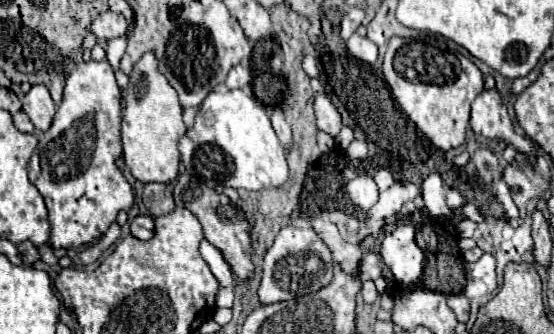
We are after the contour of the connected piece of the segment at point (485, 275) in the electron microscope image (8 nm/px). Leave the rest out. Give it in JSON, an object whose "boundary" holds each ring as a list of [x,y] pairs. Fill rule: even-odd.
{"boundary":[[[482,254],[482,258],[476,264],[472,264],[470,274],[472,278],[480,278],[488,286],[488,292],[496,290],[496,262],[492,254]]]}

